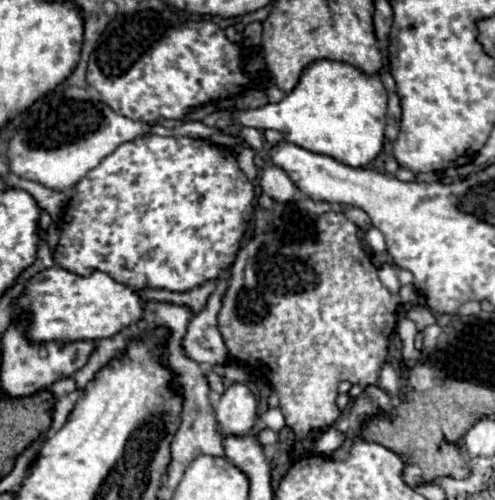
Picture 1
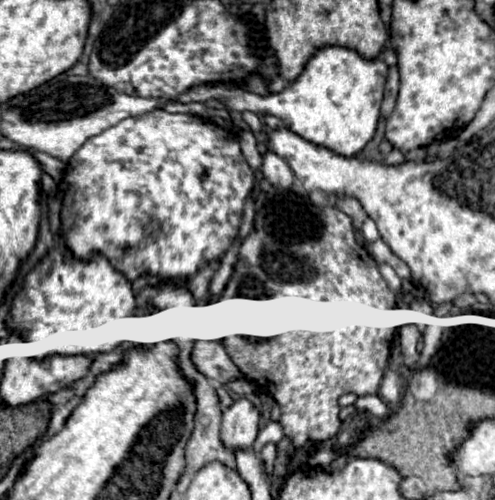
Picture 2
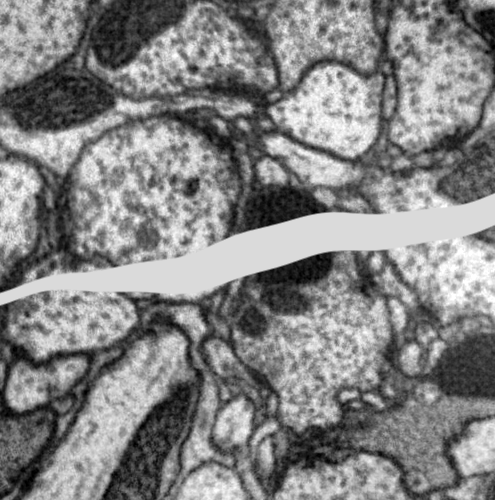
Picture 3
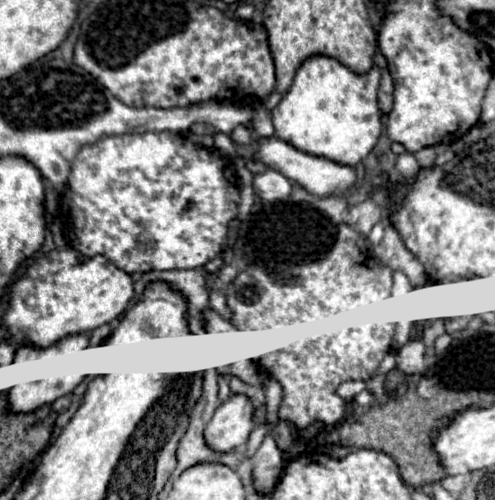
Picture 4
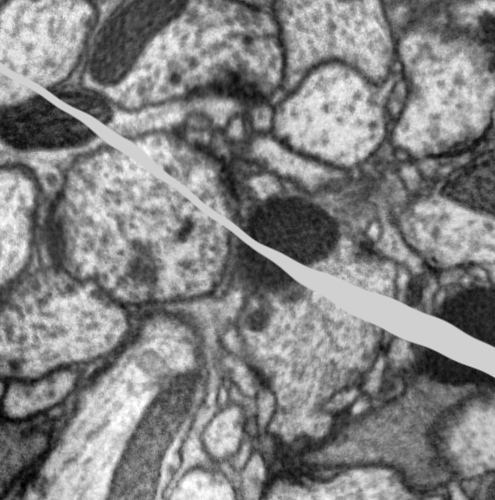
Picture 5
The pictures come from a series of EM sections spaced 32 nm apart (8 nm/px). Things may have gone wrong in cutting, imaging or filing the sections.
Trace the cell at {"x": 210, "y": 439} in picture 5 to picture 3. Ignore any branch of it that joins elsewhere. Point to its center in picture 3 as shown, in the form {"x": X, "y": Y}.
{"x": 236, "y": 419}

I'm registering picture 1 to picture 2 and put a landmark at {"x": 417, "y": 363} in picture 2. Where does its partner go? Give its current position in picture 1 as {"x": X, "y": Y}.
{"x": 415, "y": 358}

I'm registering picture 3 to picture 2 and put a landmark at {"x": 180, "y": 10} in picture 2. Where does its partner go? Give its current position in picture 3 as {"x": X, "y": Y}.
{"x": 180, "y": 9}

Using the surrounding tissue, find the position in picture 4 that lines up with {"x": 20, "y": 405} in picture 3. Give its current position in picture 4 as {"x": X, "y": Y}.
{"x": 27, "y": 402}

